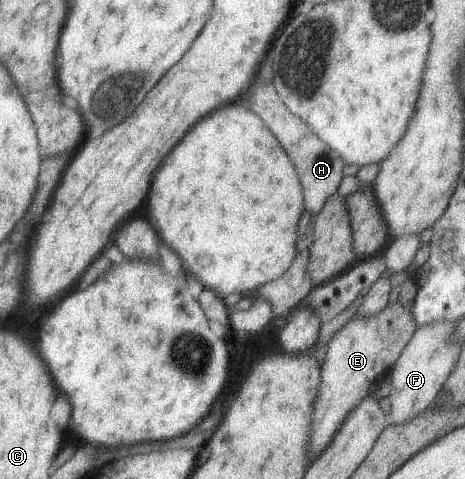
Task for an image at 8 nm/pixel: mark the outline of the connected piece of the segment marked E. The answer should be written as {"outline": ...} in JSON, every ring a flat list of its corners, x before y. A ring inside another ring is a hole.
{"outline":[[397,300,375,315,352,316,334,334,321,365,321,384,314,402,312,429,309,435,311,461,329,446,351,409,373,392,382,375,388,374,416,328,412,307]]}

